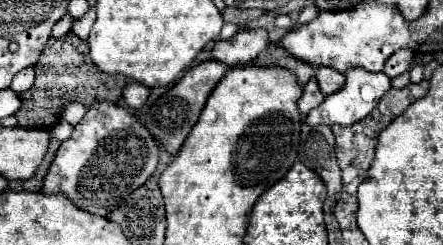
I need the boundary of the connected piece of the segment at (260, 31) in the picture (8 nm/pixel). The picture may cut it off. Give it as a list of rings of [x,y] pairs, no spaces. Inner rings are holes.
[[[265,28],[239,30],[229,40],[219,40],[213,46],[213,60],[227,66],[241,66],[255,60],[269,44]]]

